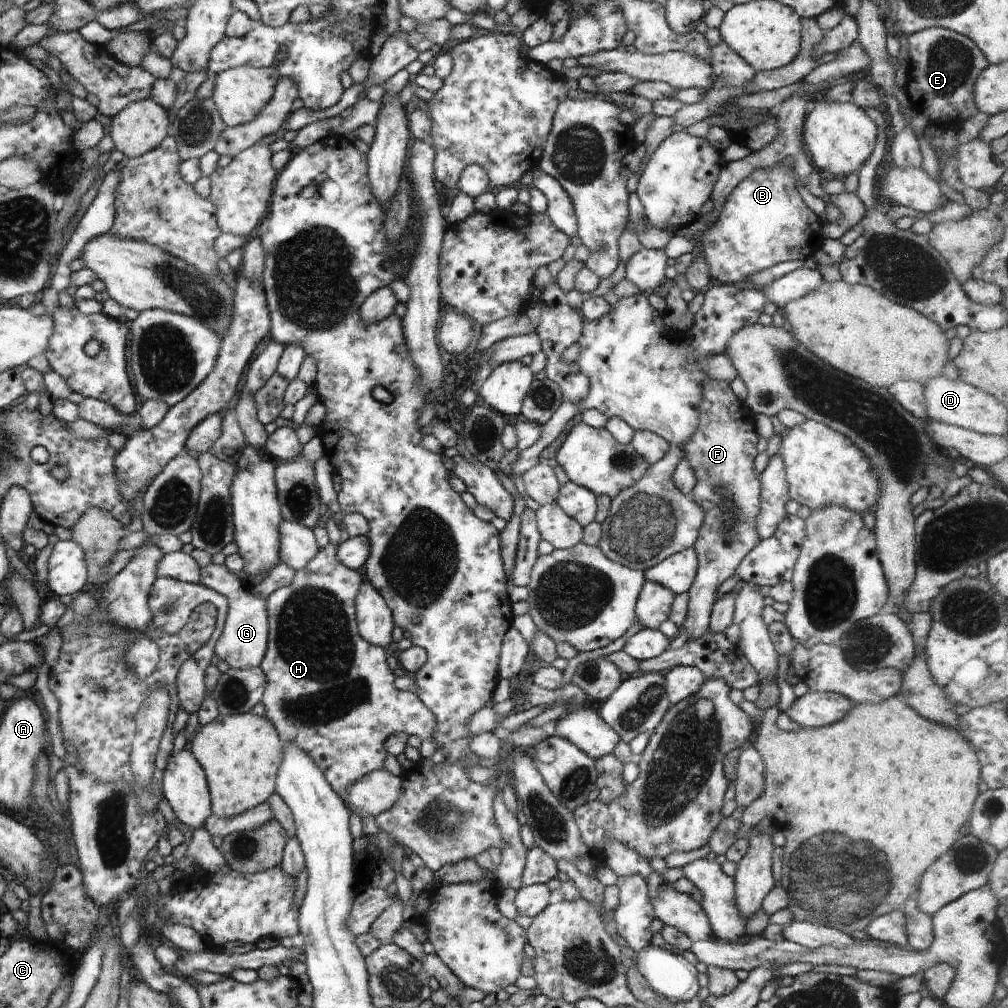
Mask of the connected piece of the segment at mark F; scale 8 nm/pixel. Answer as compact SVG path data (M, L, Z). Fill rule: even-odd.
M706 380L702 400L704 402L698 404L698 428L684 442L680 451L694 470L696 487L692 494L694 502L704 512L700 534L693 546L698 556L698 570L687 593L687 616L681 629L688 634L689 640L696 640L706 634L718 589L736 573L742 558L760 542L756 532L756 516L760 512L760 480L754 472L759 441L756 415L722 380Z

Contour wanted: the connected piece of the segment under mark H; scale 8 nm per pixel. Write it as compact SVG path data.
M328 544L322 548L304 568L296 570L291 584L276 590L266 600L266 608L268 608L268 643L264 660L260 664L260 669L266 674L266 690L263 694L262 704L266 708L266 718L272 722L274 729L277 731L280 740L296 744L300 750L304 750L320 768L320 772L324 774L328 784L332 786L332 790L340 796L342 801L346 800L346 788L352 786L356 780L360 780L362 776L370 774L370 772L384 769L384 760L386 760L387 752L384 744L387 739L396 732L404 732L409 736L424 736L424 744L422 746L423 757L430 758L436 749L436 744L432 740L434 730L436 730L436 716L418 699L414 692L403 692L397 690L394 686L395 676L390 670L387 663L388 654L382 648L369 644L360 636L355 614L355 599L358 595L358 588L364 581L362 573L350 568L344 567L342 562L336 560L336 548L334 544Z

